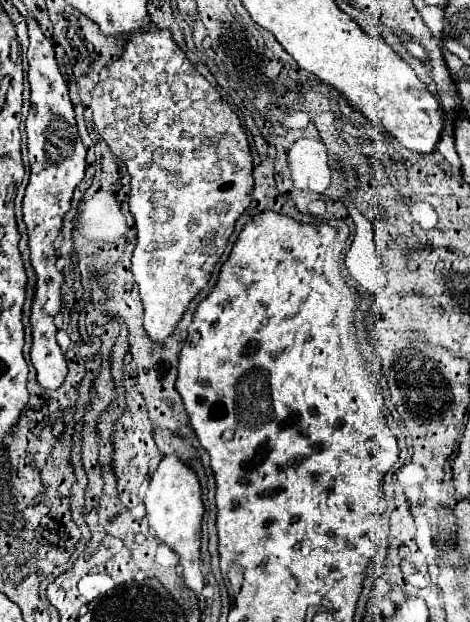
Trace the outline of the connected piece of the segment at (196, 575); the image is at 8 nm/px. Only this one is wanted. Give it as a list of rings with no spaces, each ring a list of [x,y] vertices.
[[[175,455],[163,457],[157,471],[151,477],[151,483],[145,493],[145,507],[149,527],[153,529],[155,537],[169,545],[179,555],[179,565],[183,567],[183,581],[189,587],[189,579],[203,579],[199,569],[199,545],[201,545],[201,517],[203,517],[203,503],[201,503],[201,487],[197,475]]]

